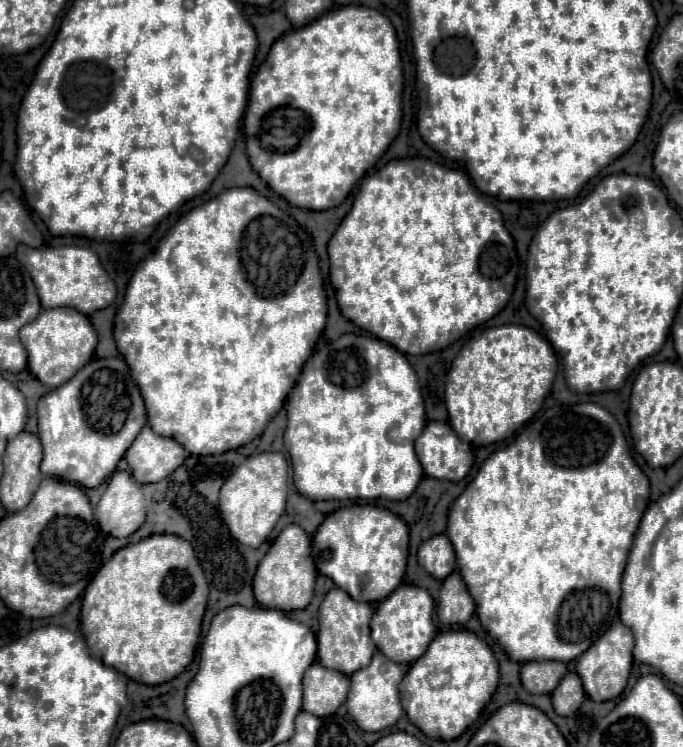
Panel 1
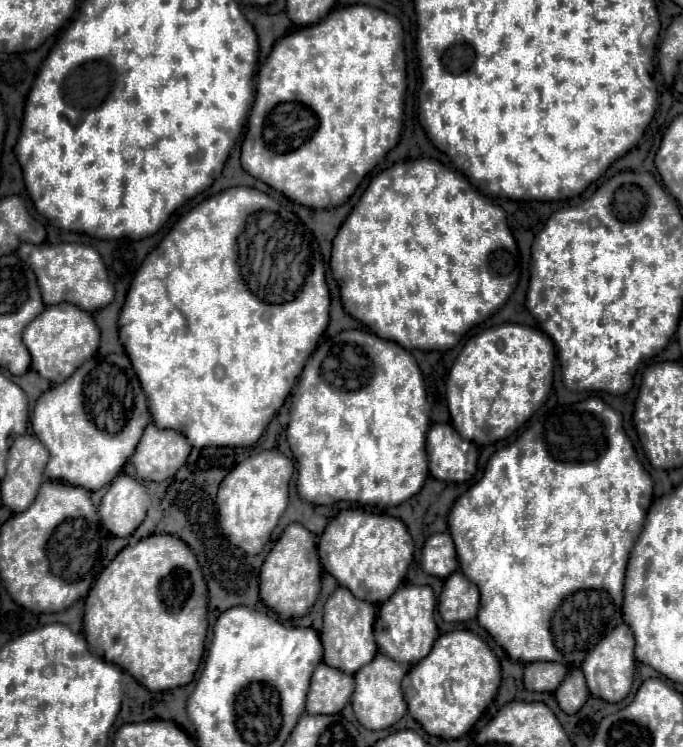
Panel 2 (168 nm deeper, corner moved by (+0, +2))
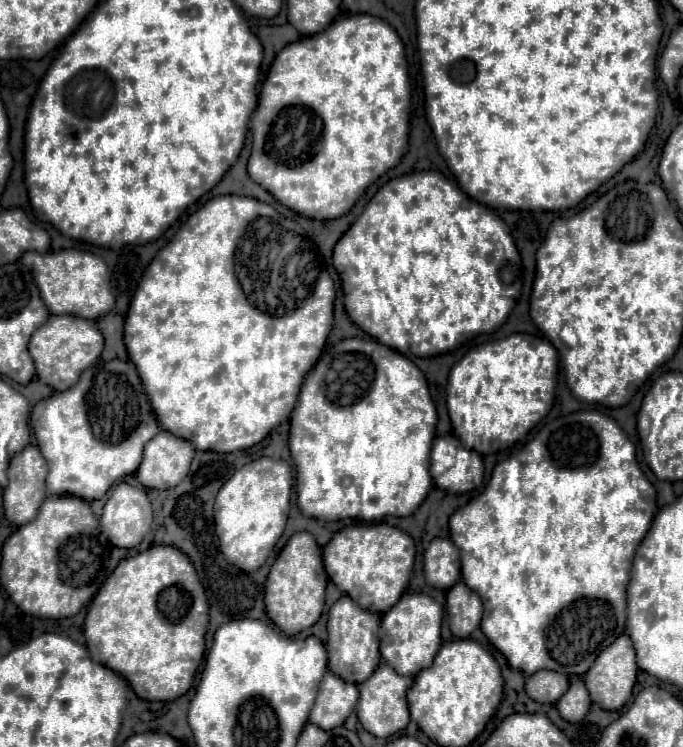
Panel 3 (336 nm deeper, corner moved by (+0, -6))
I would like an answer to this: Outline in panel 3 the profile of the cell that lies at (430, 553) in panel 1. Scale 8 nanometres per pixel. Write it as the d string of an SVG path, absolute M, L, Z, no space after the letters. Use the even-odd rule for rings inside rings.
M436 538L424 552L424 576L426 582L448 590L460 580L460 556L450 538Z

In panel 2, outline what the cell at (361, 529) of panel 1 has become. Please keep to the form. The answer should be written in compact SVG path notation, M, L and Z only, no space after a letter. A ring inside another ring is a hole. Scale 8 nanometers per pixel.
M350 508L330 520L318 540L318 554L324 570L330 572L340 586L348 588L360 600L382 604L404 580L414 556L414 540L402 520Z

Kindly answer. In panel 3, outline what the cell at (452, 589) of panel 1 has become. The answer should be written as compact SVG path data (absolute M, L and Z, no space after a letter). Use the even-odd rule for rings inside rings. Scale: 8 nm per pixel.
M464 582L454 584L446 596L446 620L454 636L468 638L480 624L482 600Z

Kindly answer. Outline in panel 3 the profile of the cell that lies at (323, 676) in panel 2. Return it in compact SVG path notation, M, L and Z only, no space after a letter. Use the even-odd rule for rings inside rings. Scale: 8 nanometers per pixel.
M326 672L316 694L314 708L310 712L310 722L332 730L336 726L342 726L344 720L350 716L358 700L358 688L350 682L340 680L340 676Z

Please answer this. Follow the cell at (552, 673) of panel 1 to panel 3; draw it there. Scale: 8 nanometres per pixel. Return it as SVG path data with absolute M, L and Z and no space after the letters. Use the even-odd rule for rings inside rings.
M540 670L526 678L526 694L540 704L554 704L568 690L568 676Z

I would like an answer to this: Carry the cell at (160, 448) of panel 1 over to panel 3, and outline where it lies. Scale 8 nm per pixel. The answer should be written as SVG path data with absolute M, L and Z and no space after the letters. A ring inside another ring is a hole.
M158 432L158 436L154 436L144 448L136 480L146 488L174 488L188 474L192 456L194 448L186 440L168 432Z

